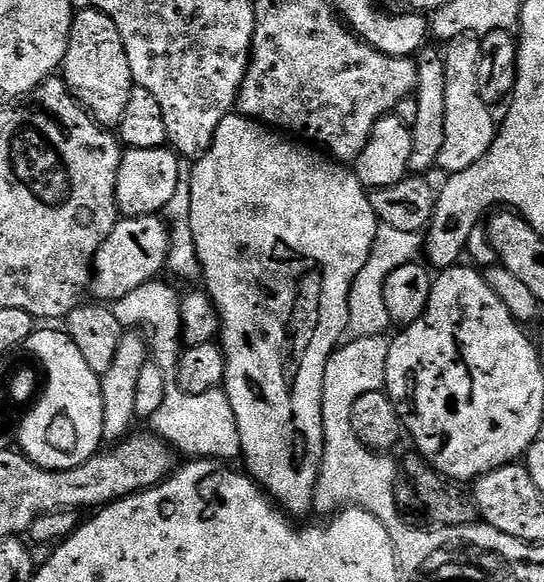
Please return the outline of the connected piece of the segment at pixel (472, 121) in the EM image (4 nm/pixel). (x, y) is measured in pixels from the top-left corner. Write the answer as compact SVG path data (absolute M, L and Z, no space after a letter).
M457 36L445 41L444 51L441 53L444 62L444 103L448 114L444 118L444 147L440 150L437 162L443 173L468 170L492 146L496 135L496 116L492 113L491 105L480 98L480 90L476 86L476 65L480 62L480 39L476 36Z

